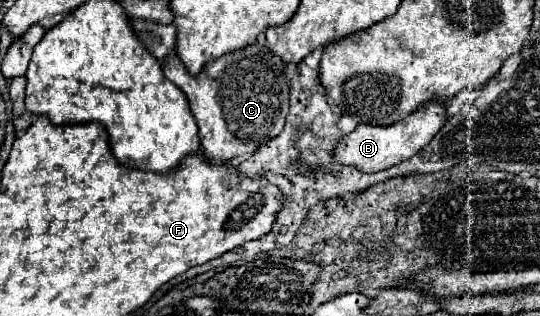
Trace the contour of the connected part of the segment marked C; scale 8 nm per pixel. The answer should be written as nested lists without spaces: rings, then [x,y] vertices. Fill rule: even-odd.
[[[258,36],[258,42],[242,52],[232,52],[210,62],[196,78],[186,72],[174,52],[166,56],[162,68],[164,76],[186,94],[200,130],[204,156],[210,162],[230,162],[244,152],[254,152],[258,146],[282,132],[288,114],[288,84],[284,80],[286,66],[278,56],[270,54],[264,36]]]

